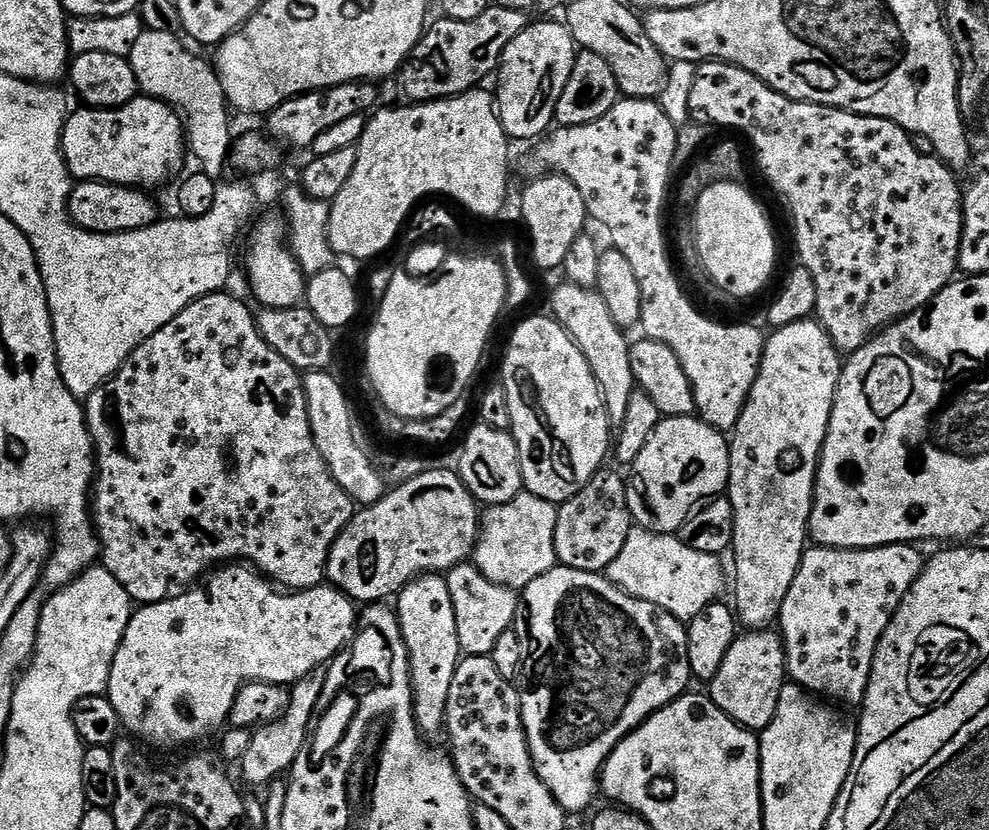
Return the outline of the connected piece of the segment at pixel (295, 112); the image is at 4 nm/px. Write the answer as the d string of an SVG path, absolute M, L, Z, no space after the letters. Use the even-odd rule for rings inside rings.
M353 82L339 84L327 91L304 92L292 100L279 104L267 117L268 128L281 145L293 144L296 148L311 149L314 138L318 138L322 130L330 130L330 126L335 126L337 122L342 122L351 116L371 113L377 107L376 88L377 85L372 82Z

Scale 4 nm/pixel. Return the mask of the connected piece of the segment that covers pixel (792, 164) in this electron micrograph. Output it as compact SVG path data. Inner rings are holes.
M705 60L695 69L695 72L696 77L688 88L688 112L692 115L689 117L695 123L710 124L717 129L737 128L752 139L752 144L756 147L756 160L760 163L761 174L772 183L773 190L780 195L781 202L788 207L788 212L792 215L792 228L796 231L796 252L800 255L799 263L806 270L810 270L814 278L814 286L818 289L818 302L814 316L826 330L837 352L841 354L857 352L889 324L903 320L905 316L910 315L911 312L917 312L919 308L927 308L938 293L952 283L960 267L964 197L961 181L956 181L959 180L957 173L953 172L939 156L918 154L918 150L914 150L914 142L909 132L886 118L859 116L825 104L791 100L786 94L776 92L770 85L764 84L754 74L733 64L724 64L721 60Z

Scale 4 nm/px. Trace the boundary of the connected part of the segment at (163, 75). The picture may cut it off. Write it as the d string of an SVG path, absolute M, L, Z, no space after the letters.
M145 30L127 58L132 63L140 92L164 100L183 113L186 117L186 144L191 155L192 152L196 155L196 160L200 163L197 165L203 171L217 174L224 167L229 167L229 156L234 143L232 124L228 121L230 105L224 97L215 67L209 61L207 64L202 57L195 56L187 46L189 47L177 34Z

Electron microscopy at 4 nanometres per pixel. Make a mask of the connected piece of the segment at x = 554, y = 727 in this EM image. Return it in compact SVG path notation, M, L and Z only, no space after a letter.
M557 566L551 568L546 574L534 578L522 589L522 639L524 641L524 667L520 670L518 677L518 687L520 690L520 705L522 706L522 722L526 730L526 738L530 746L532 761L536 767L538 778L546 782L550 794L564 808L565 813L584 812L592 804L596 792L601 791L600 774L608 756L619 744L639 728L644 721L658 710L662 710L672 700L677 700L679 696L685 695L689 691L688 683L693 683L694 677L690 670L690 658L688 657L688 630L679 620L668 612L664 612L658 606L654 606L645 600L634 598L630 594L623 592L618 586L614 586L608 581L607 575L595 572L583 572Z

